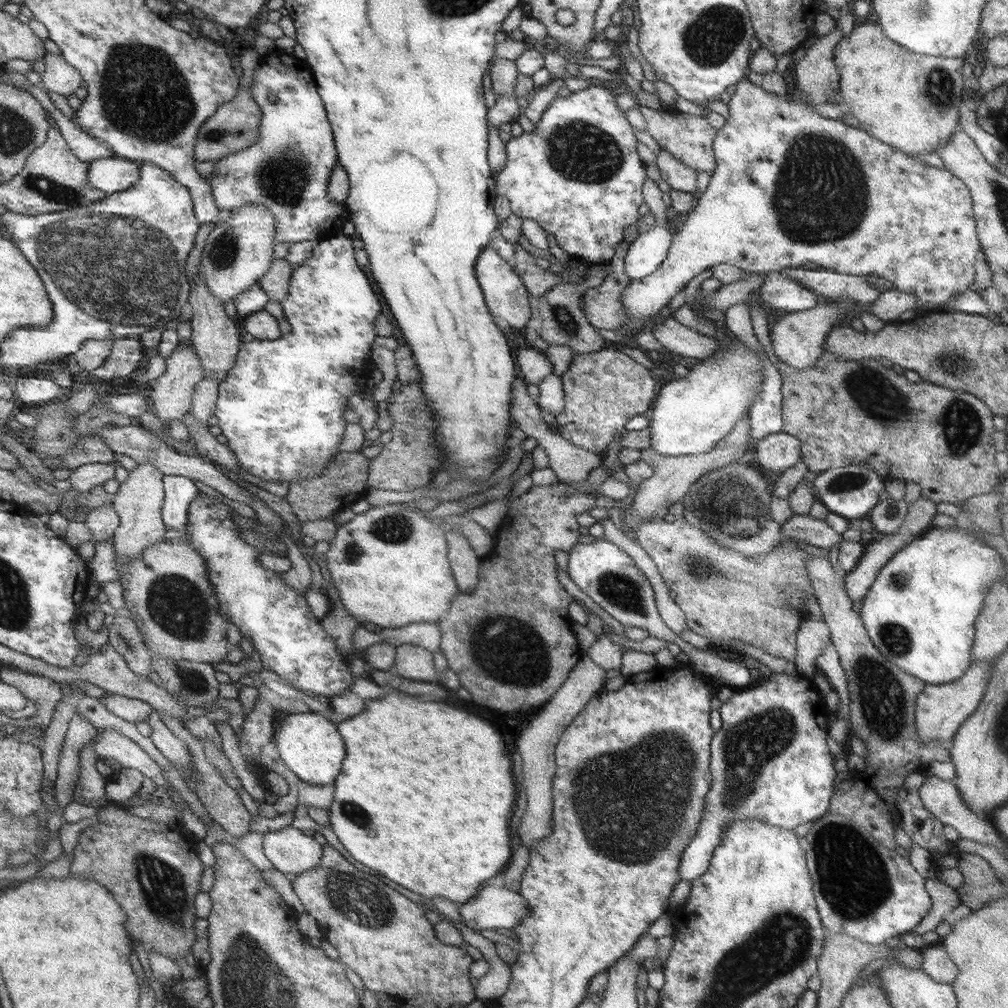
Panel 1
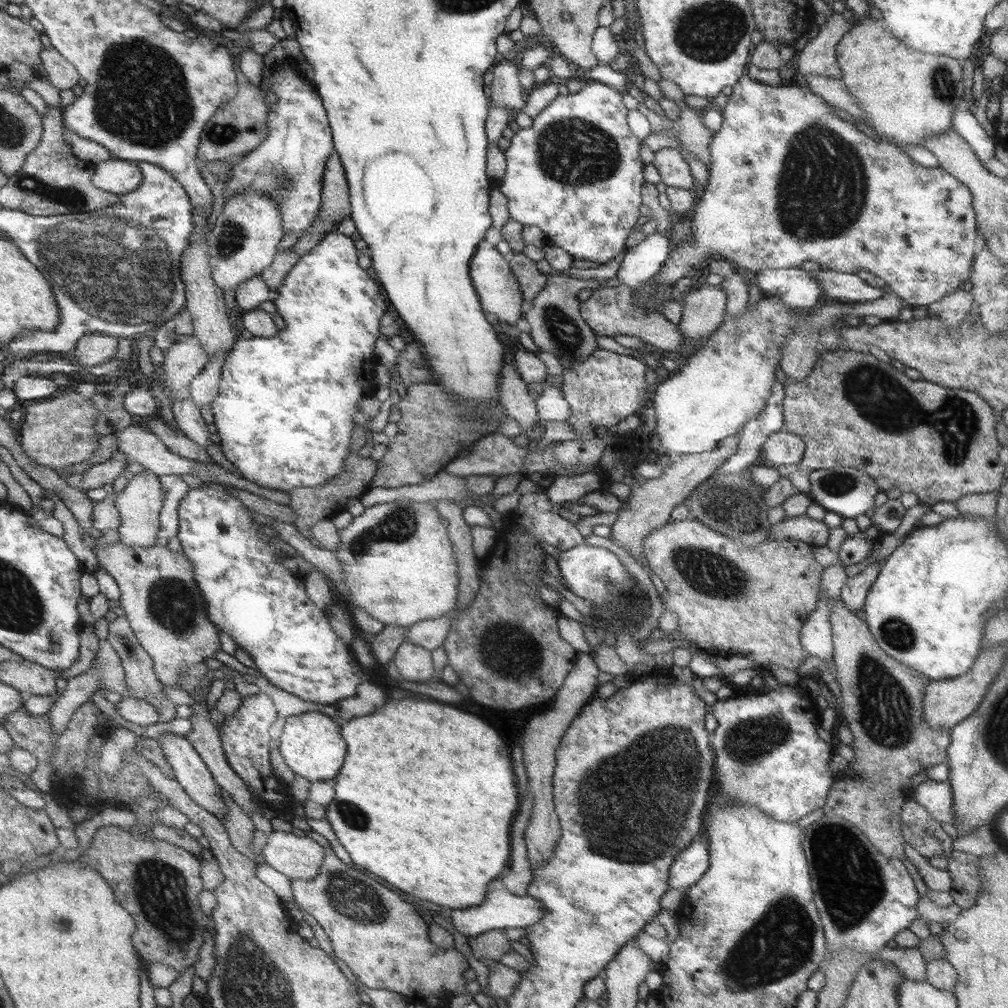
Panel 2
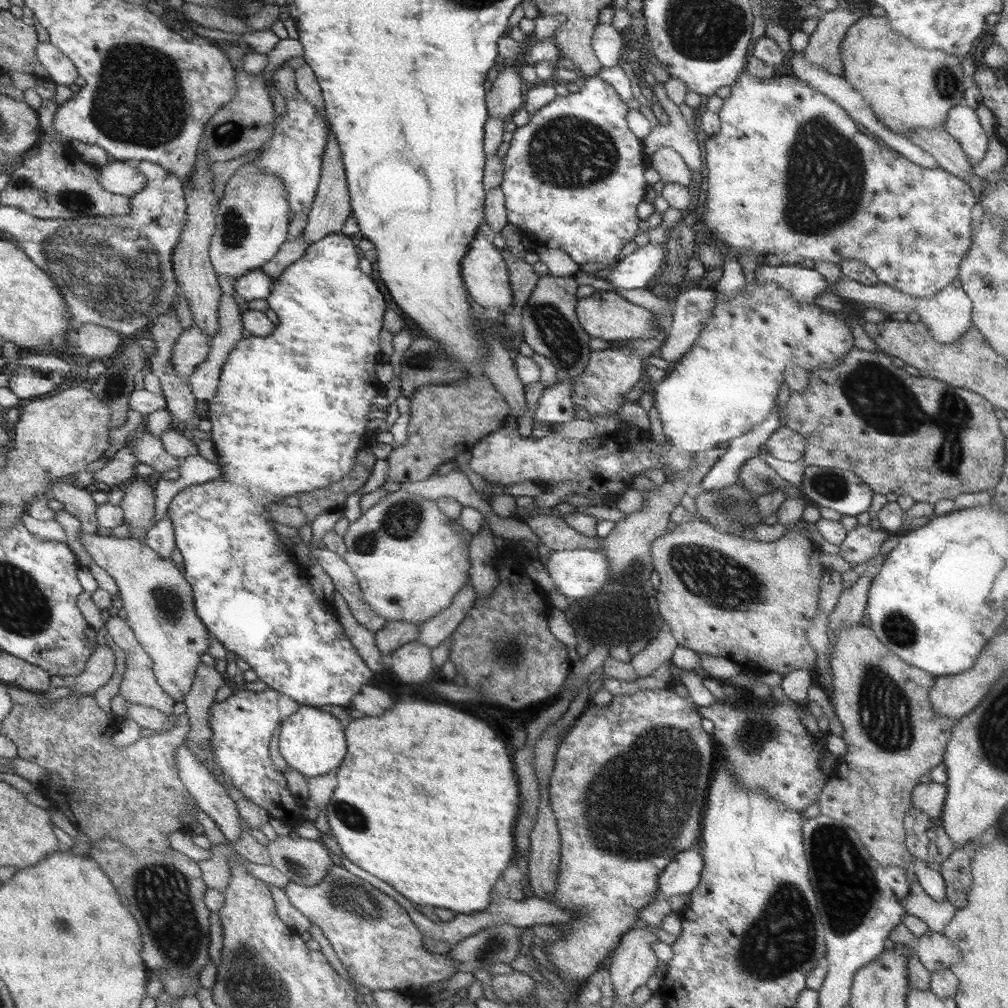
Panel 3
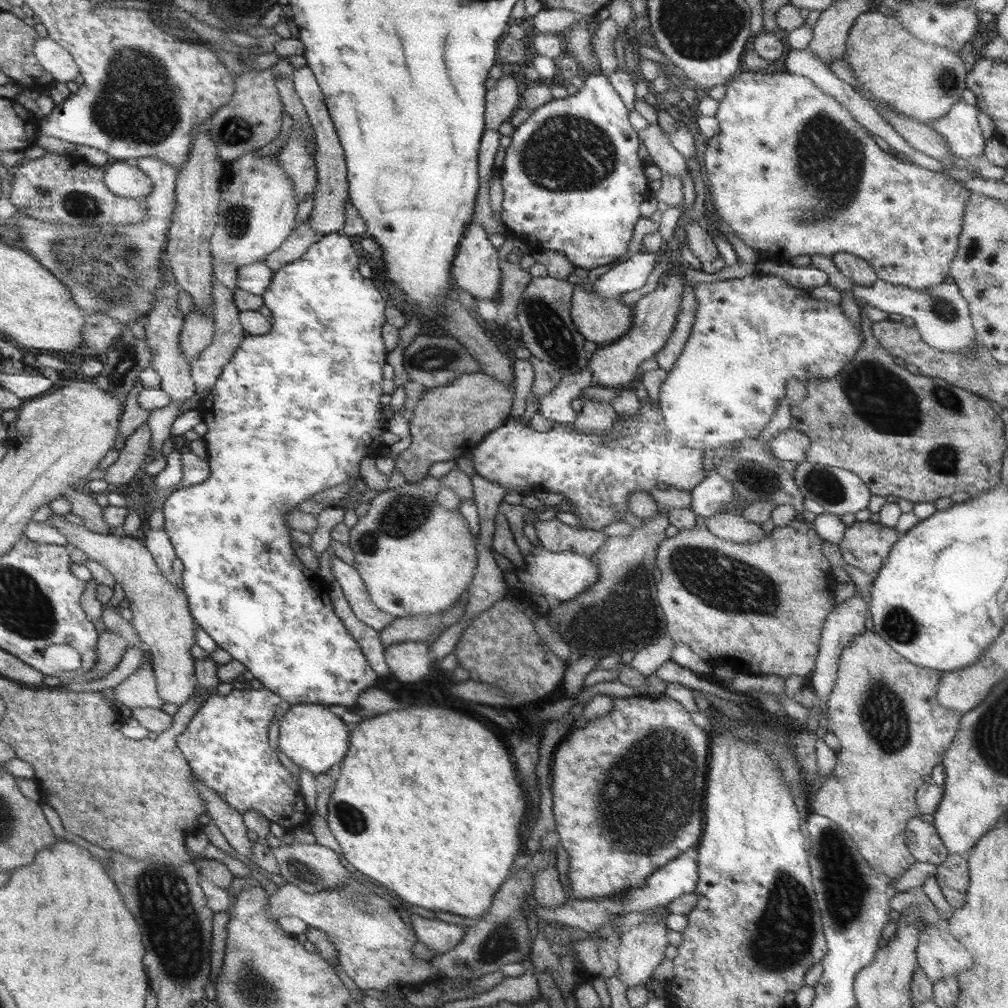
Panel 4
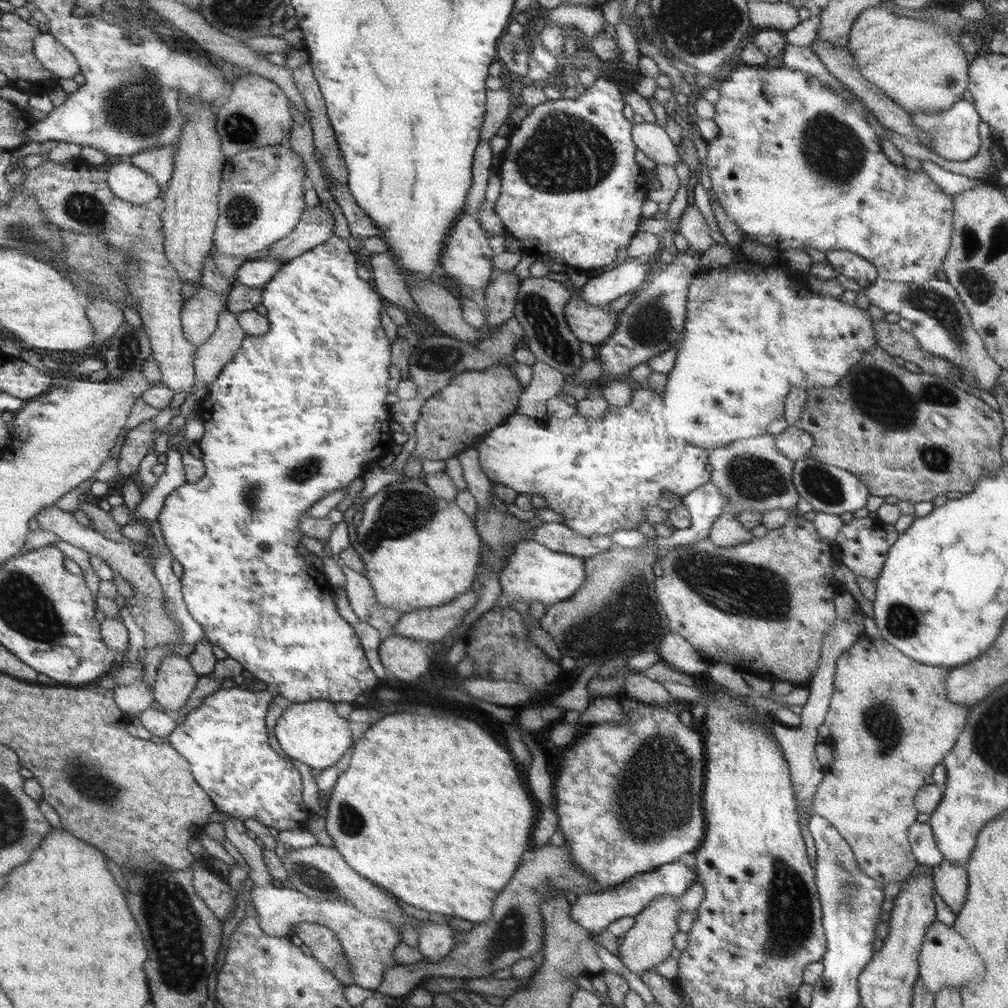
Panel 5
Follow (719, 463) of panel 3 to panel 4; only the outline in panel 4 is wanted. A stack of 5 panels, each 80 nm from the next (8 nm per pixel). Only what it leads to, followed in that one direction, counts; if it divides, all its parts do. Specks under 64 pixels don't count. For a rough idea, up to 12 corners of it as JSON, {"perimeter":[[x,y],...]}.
{"perimeter":[[715,468],[695,486],[689,508],[694,526],[707,518],[732,500],[729,482]]}

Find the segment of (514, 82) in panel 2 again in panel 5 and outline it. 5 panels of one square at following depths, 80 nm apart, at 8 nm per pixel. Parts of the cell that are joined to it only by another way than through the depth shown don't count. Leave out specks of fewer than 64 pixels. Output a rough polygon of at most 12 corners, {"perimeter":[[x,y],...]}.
{"perimeter":[[487,89],[479,141],[493,138],[509,120],[510,94]]}

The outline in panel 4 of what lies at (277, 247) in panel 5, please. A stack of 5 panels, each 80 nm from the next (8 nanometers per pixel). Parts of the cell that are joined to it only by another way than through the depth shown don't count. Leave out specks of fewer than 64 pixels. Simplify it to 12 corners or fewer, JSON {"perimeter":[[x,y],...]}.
{"perimeter":[[309,217],[290,237],[263,258],[277,272],[321,239],[309,230]]}

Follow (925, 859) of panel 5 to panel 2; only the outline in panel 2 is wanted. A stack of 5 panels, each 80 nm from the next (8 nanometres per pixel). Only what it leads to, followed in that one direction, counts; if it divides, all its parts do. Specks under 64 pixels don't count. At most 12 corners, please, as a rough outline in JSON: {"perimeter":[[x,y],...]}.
{"perimeter":[[911,797],[903,840],[923,858],[948,858],[954,837]]}

